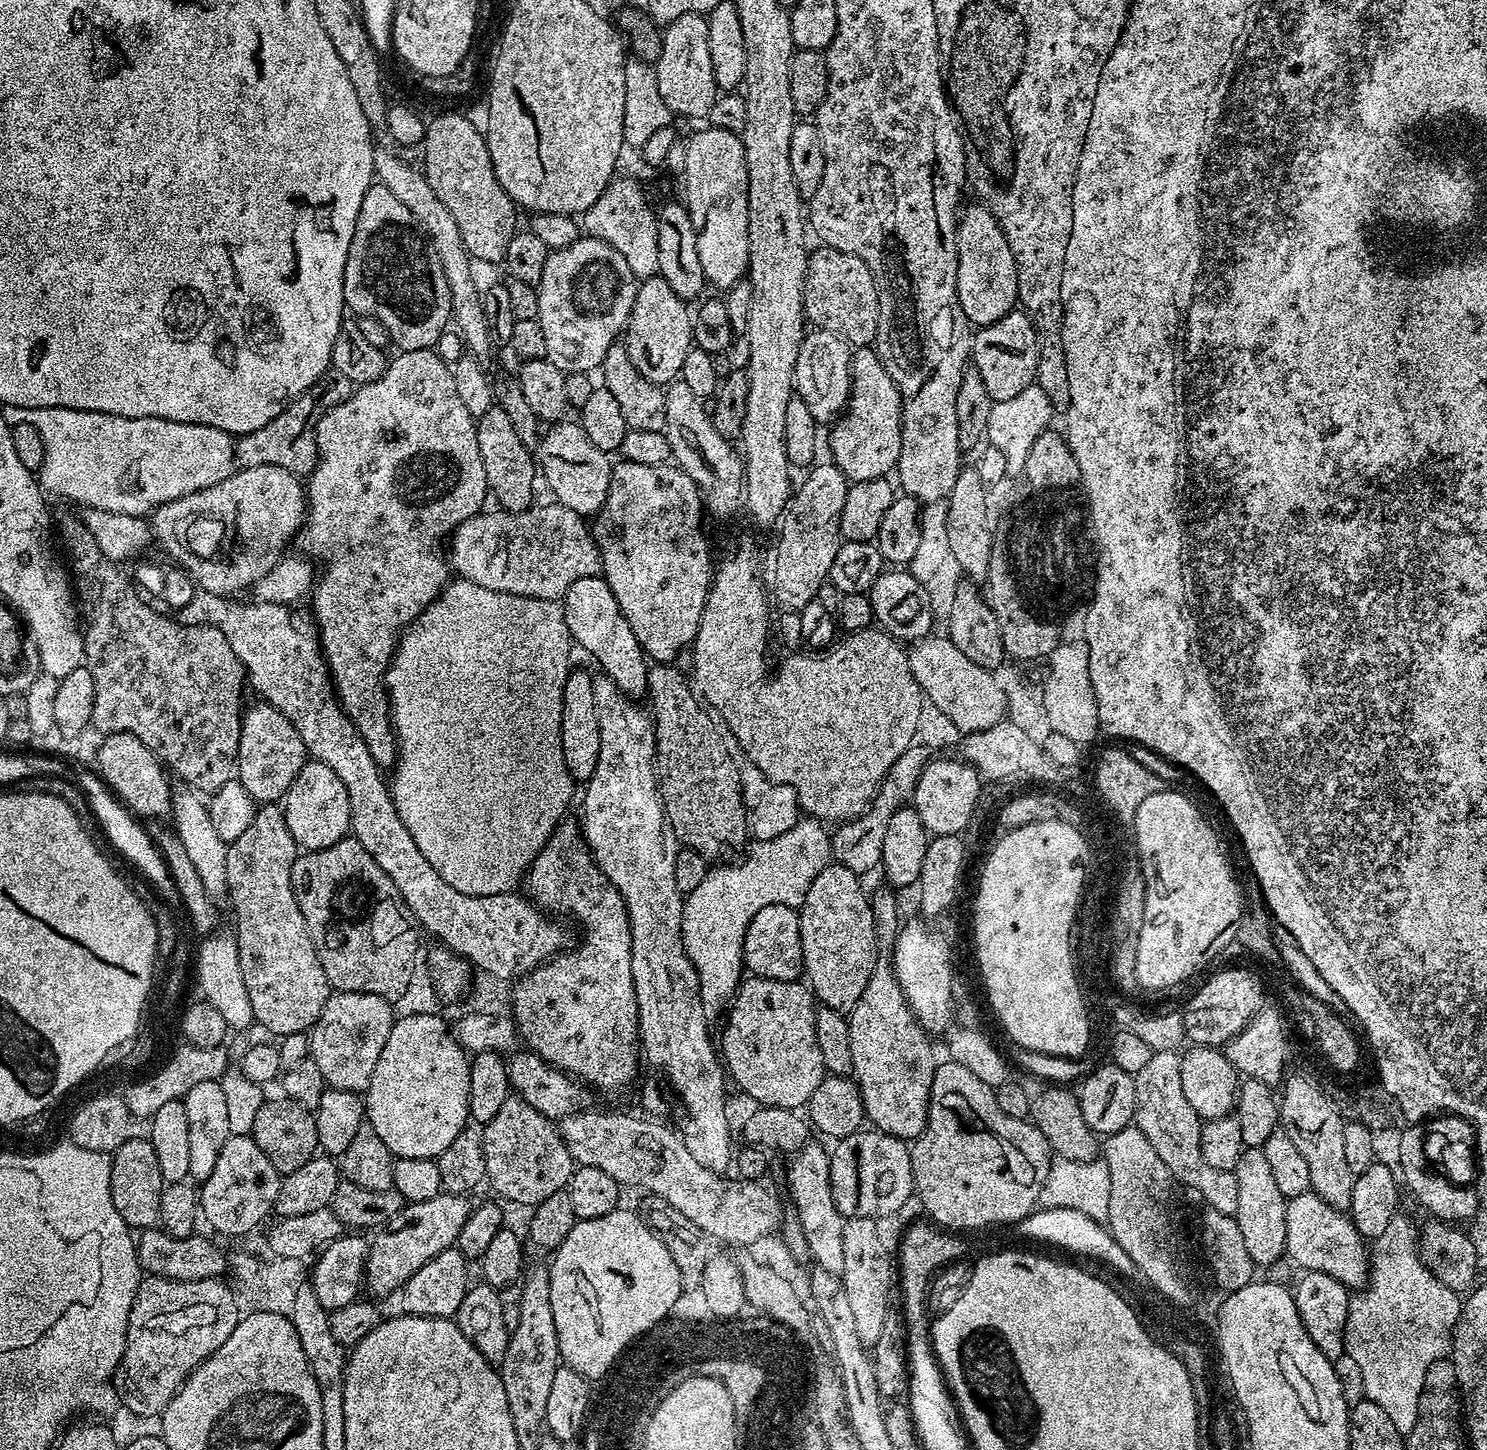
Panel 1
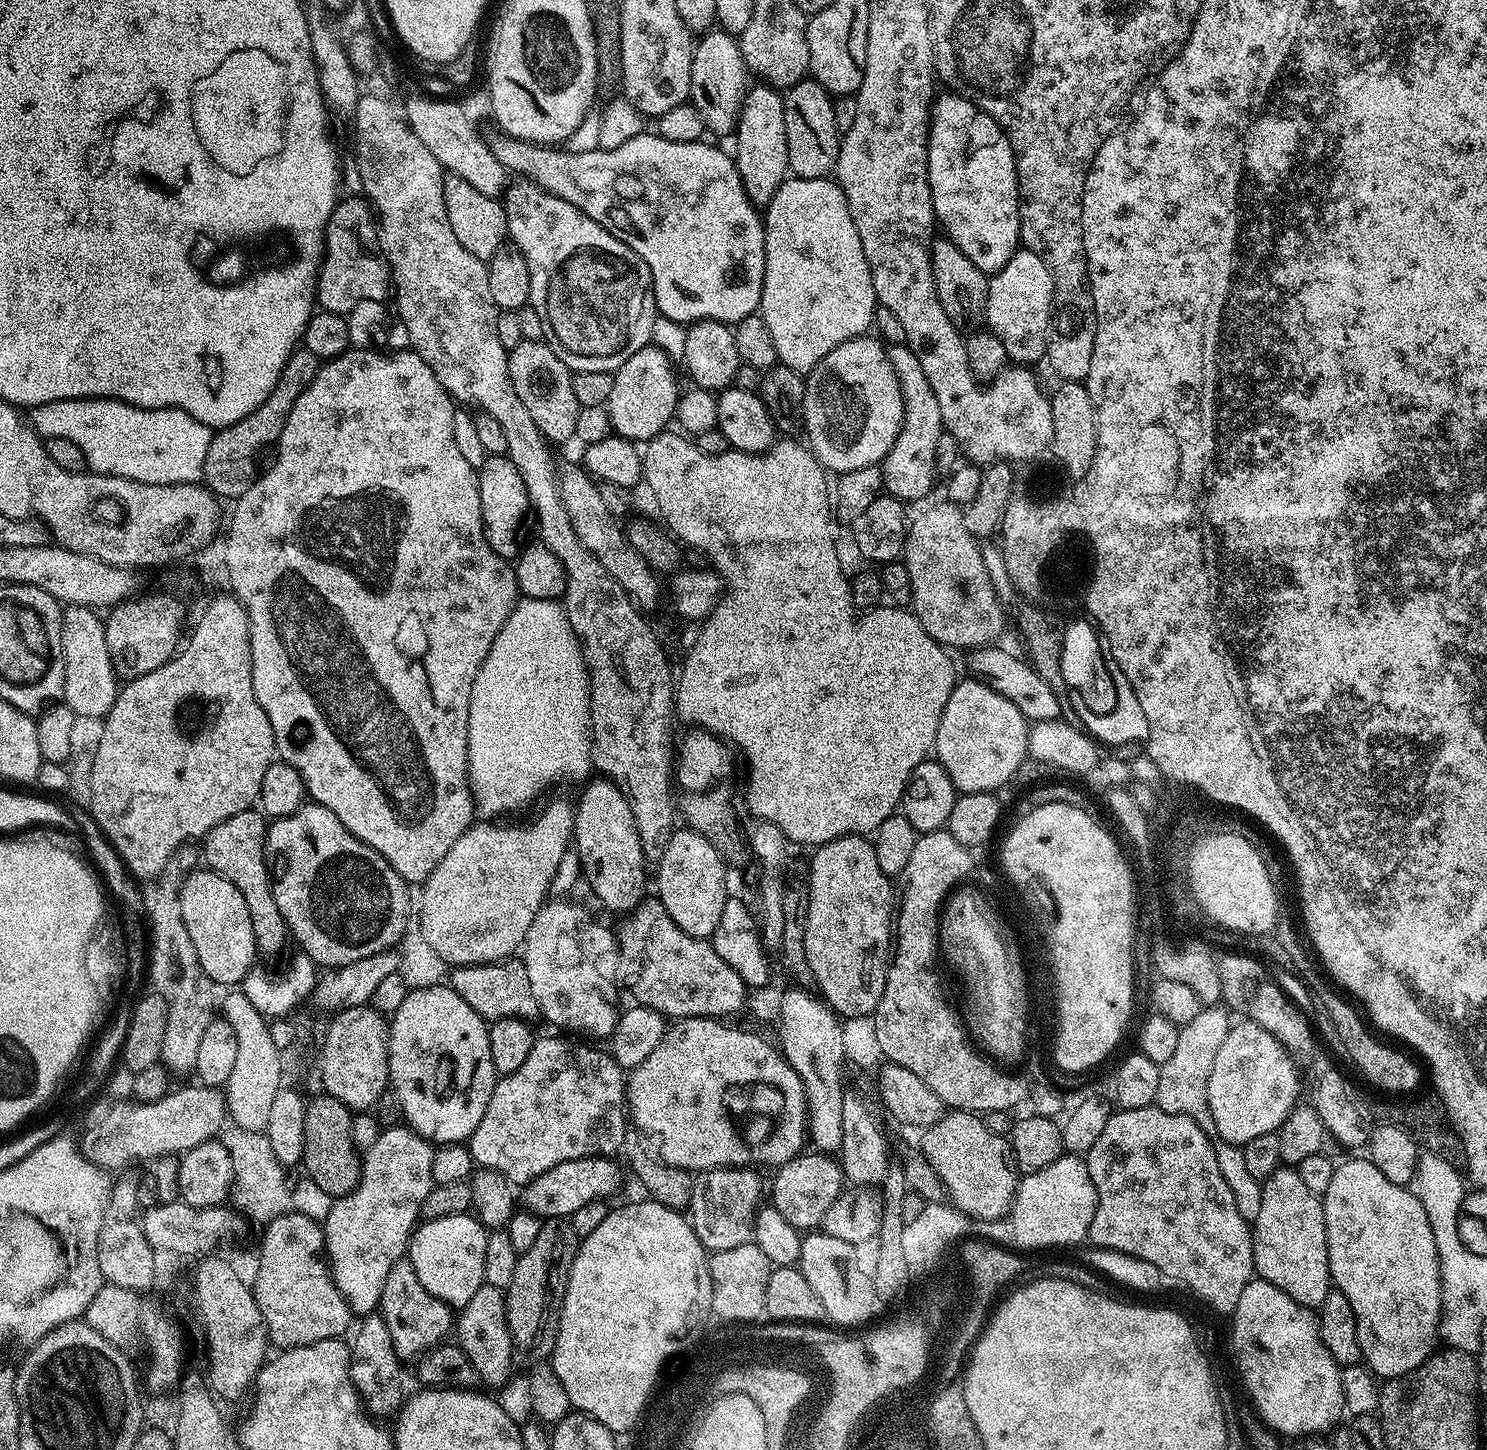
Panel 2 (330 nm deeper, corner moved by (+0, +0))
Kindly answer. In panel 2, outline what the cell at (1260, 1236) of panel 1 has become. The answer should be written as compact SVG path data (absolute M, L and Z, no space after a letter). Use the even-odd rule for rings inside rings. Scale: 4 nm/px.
M1292 1166L1276 1168L1262 1181L1260 1189L1262 1210L1250 1224L1255 1275L1278 1286L1282 1294L1290 1294L1302 1307L1319 1310L1326 1302L1326 1294L1334 1288L1326 1246L1324 1201L1302 1183L1299 1171Z

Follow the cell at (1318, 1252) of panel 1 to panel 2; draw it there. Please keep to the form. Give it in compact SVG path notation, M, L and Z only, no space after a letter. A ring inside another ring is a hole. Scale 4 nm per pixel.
M1367 1158L1337 1163L1322 1199L1330 1274L1335 1291L1346 1294L1354 1309L1363 1363L1380 1378L1401 1376L1422 1366L1437 1351L1442 1315L1438 1246L1434 1246L1434 1230L1430 1230L1430 1218L1426 1218L1422 1202L1411 1187L1390 1182Z

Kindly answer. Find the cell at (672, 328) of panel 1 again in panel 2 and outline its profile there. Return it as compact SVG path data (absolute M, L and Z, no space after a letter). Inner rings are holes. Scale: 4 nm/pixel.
M649 346L638 350L638 354L630 354L630 358L616 369L614 390L610 390L606 405L615 435L633 442L647 442L673 423L678 391L671 365L673 363L665 352L657 346Z

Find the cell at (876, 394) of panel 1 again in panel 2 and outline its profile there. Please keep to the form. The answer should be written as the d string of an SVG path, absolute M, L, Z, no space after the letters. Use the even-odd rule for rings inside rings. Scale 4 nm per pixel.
M888 344L886 349L889 362L898 378L898 386L901 387L904 420L901 422L897 440L893 442L891 450L882 461L884 486L887 495L896 500L911 502L920 500L932 492L932 483L935 482L936 476L938 477L938 438L940 433L945 431L945 426L942 422L942 410L938 407L938 398L934 395L934 389L930 387L930 381L918 363L918 358L914 358L907 344Z

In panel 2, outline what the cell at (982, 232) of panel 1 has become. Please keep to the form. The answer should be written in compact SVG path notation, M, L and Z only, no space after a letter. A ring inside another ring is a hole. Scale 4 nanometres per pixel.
M948 94L952 96L935 97L934 103L930 108L930 123L928 126L928 185L932 191L932 210L935 219L940 224L948 239L958 246L958 250L962 250L962 254L966 254L966 258L970 258L970 262L974 262L974 266L978 266L978 270L989 274L1002 270L1002 266L1006 266L1006 262L1010 262L1010 258L1018 251L1020 244L1020 190L1016 186L1016 155L1012 152L1012 144L1008 140L1008 136L1004 133L1004 129L1000 127L1000 123L994 118L990 118L990 114L986 114L973 104L966 96L959 94Z

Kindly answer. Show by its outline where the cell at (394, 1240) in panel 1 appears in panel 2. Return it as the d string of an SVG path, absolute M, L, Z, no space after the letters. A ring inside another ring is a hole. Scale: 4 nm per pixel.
M587 1156L574 1158L570 1162L562 1162L554 1166L554 1170L546 1170L529 1184L523 1185L522 1200L526 1203L527 1211L541 1218L571 1218L574 1210L586 1206L586 1202L595 1200L607 1201L621 1191L620 1168L615 1159L606 1156Z

